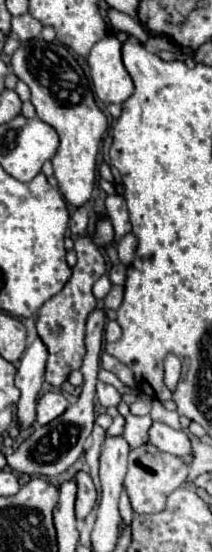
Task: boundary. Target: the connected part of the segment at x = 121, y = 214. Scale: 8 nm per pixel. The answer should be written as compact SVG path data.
M108 195L106 197L106 211L108 211L108 217L110 217L112 225L114 225L114 233L116 233L114 243L116 243L122 235L130 233L130 229L132 229L130 221L128 221L126 201L120 195Z

